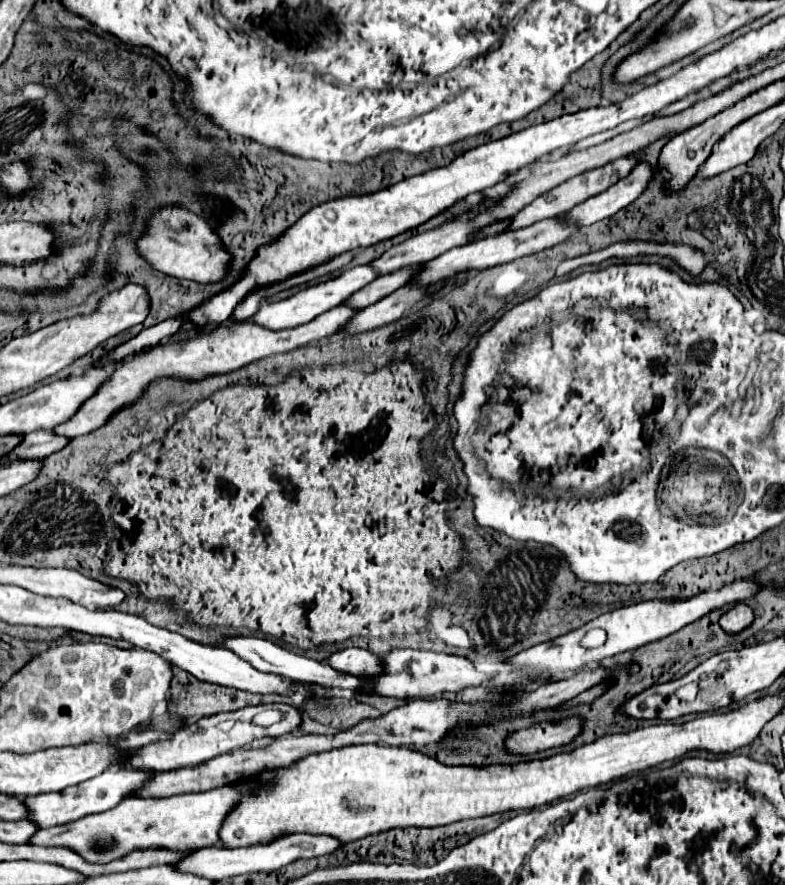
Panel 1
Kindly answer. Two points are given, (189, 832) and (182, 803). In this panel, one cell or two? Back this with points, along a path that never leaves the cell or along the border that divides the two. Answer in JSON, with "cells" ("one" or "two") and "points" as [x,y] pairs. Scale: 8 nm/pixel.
{"cells":"one","points":[[182,818]]}

